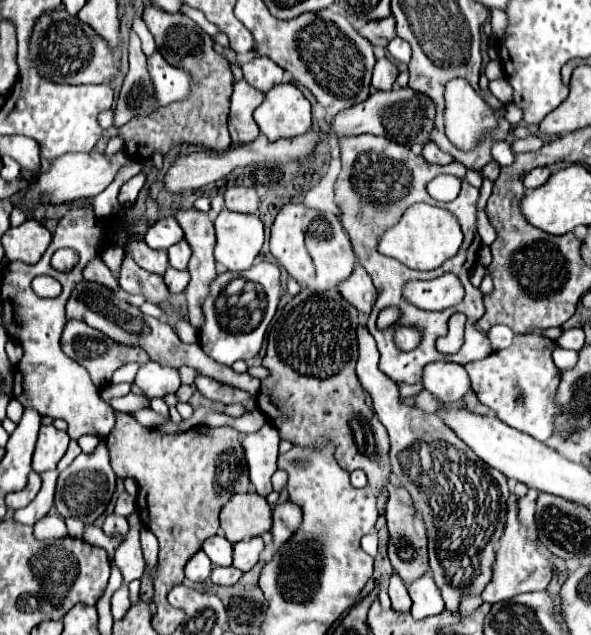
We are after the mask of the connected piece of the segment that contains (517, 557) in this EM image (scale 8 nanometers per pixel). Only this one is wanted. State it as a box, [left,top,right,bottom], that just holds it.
[482,509,554,603]

